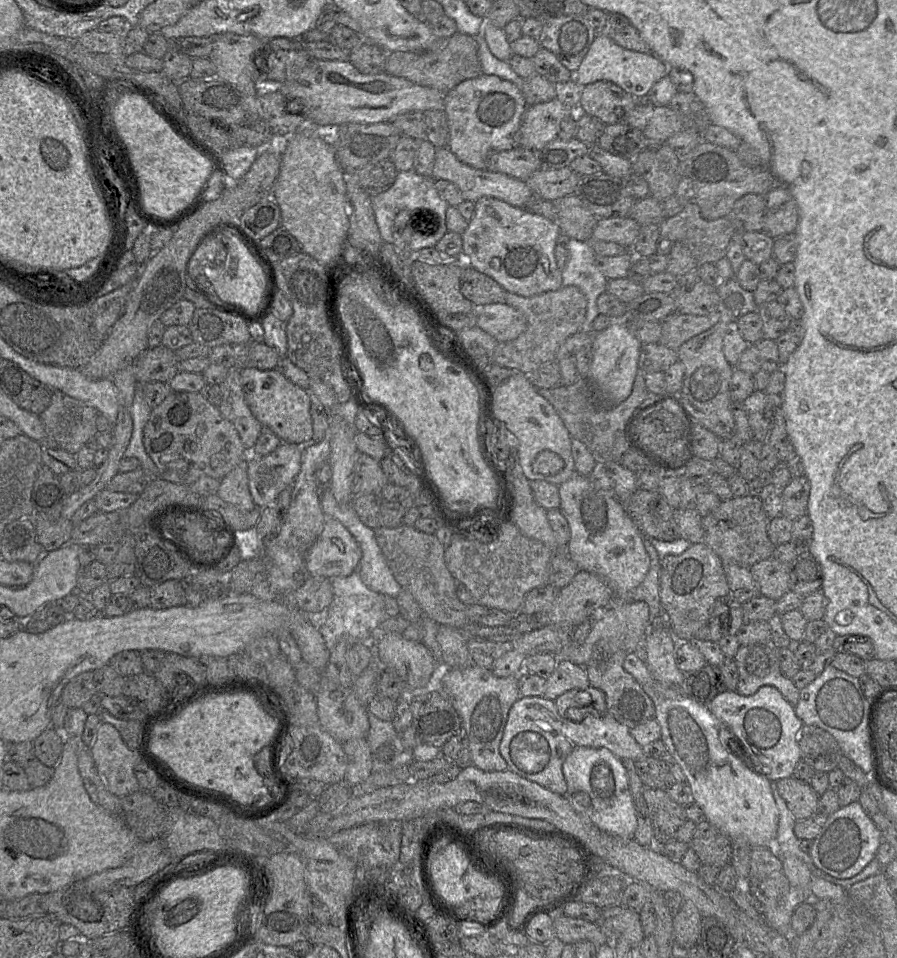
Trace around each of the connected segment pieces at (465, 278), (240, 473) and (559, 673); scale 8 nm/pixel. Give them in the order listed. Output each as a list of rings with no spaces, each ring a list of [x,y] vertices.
[[[467,264],[463,265],[460,290],[475,308],[506,302],[507,291],[498,282]]]
[[[242,461],[220,480],[216,494],[240,510],[251,511],[256,507],[248,485],[247,461]]]
[[[561,660],[553,673],[546,680],[543,697],[555,700],[565,692],[578,689],[584,690],[590,686],[585,666],[576,665],[568,660]]]

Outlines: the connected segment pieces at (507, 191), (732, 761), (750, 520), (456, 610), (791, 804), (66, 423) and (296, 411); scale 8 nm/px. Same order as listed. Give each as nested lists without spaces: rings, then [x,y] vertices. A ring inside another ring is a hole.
[[[437,148],[431,177],[434,180],[447,180],[461,191],[464,200],[477,201],[482,197],[493,197],[517,207],[526,207],[535,195],[526,181],[489,169],[476,169],[462,161],[448,148]]]
[[[633,652],[627,653],[623,668],[642,687],[651,698],[655,707],[655,720],[661,728],[661,741],[665,744],[674,762],[681,768],[691,789],[694,803],[703,811],[705,820],[720,829],[732,842],[746,842],[752,848],[775,847],[777,836],[779,811],[771,790],[770,780],[748,768],[739,757],[739,749],[743,751],[743,744],[739,740],[735,750],[732,740],[736,739],[729,728],[720,722],[708,709],[687,697],[679,688],[669,687],[655,680],[649,672],[647,664],[641,661]]]
[[[746,494],[722,500],[710,513],[702,516],[704,543],[706,543],[725,563],[735,563],[744,567],[771,558],[775,546],[768,536],[770,518],[764,511],[759,496]]]
[[[407,525],[396,528],[380,527],[374,531],[394,577],[402,588],[412,593],[424,616],[435,620],[439,625],[457,629],[462,629],[470,622],[467,615],[468,606],[459,600],[455,578],[446,566],[445,547],[435,534],[427,534]]]
[[[793,777],[784,778],[777,781],[777,790],[796,821],[806,820],[817,813],[819,795],[809,783]]]
[[[52,391],[49,406],[39,415],[45,430],[44,446],[76,454],[97,431],[98,411],[61,391]]]
[[[246,366],[240,370],[240,376],[246,403],[263,426],[269,427],[282,442],[298,446],[314,444],[312,396],[307,389],[292,383],[276,369],[260,370]]]

